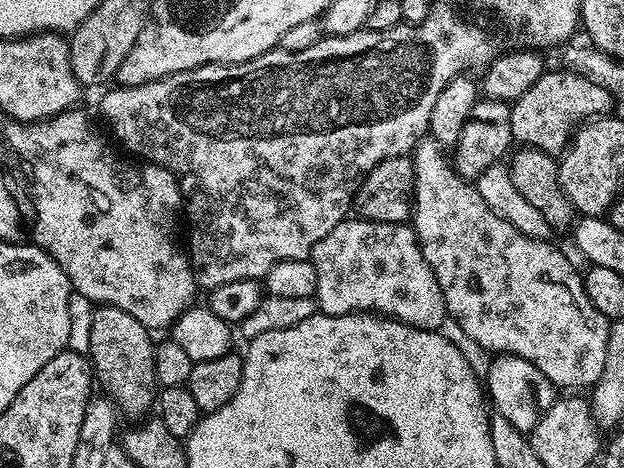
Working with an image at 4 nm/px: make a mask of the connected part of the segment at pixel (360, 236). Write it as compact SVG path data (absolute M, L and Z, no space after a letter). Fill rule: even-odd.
M361 218L341 220L316 244L312 259L316 266L313 298L317 301L321 315L343 316L349 312L377 314L411 324L413 328L422 328L425 332L441 329L441 324L447 323L448 313L440 282L436 282L436 274L432 266L428 266L418 245L418 236L409 223L389 224Z

